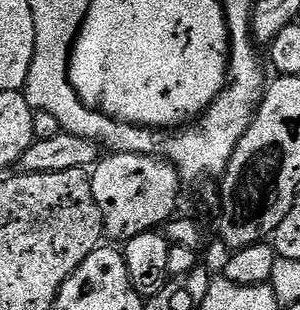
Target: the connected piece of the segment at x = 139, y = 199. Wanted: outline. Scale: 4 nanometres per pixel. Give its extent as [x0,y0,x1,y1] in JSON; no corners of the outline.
[90,153,182,243]

